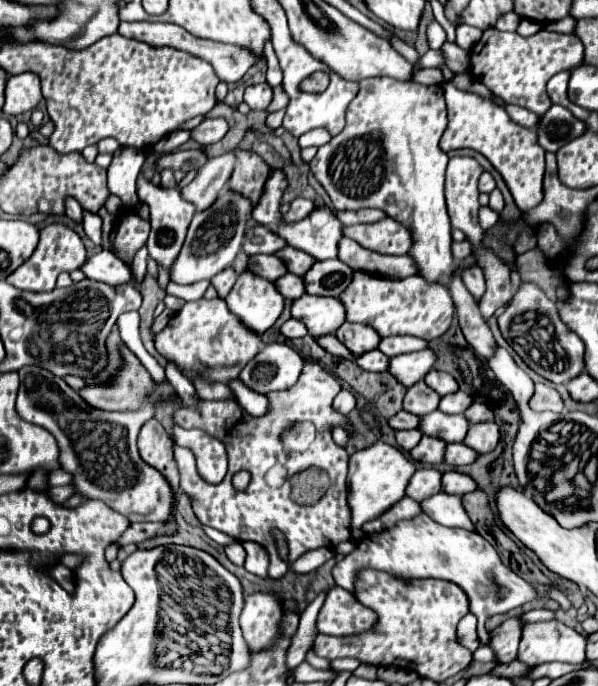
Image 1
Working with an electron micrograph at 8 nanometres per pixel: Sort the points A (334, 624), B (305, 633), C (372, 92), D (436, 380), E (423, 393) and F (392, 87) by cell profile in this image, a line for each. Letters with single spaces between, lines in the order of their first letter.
A
B
C F
D
E

